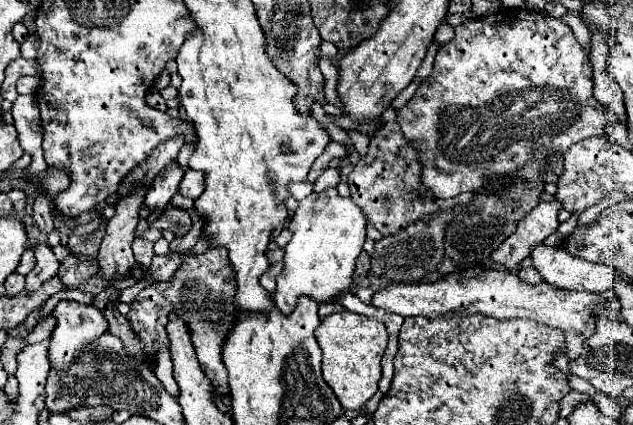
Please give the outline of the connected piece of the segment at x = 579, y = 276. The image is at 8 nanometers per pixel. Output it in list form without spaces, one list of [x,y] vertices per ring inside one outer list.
[[[539,244],[531,250],[531,260],[545,282],[567,288],[601,294],[615,288],[617,272],[607,264],[595,264],[567,254],[563,248]]]

